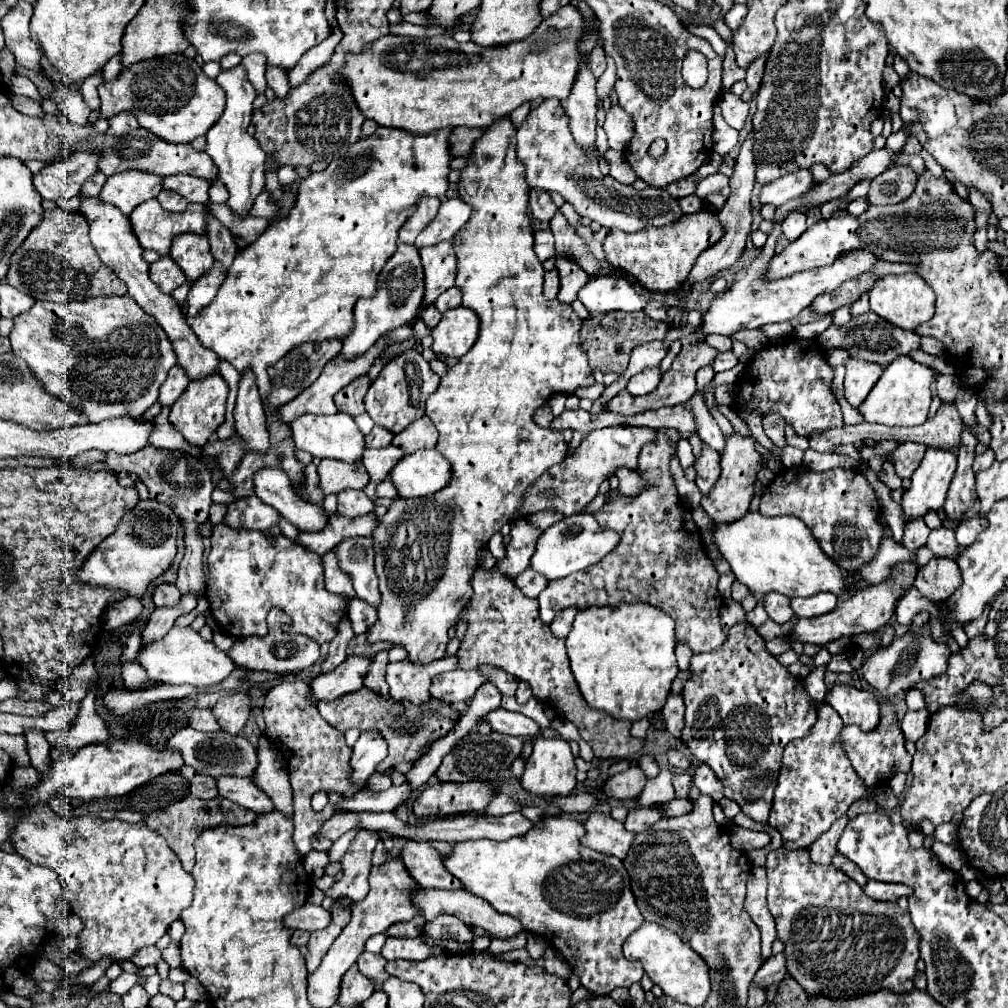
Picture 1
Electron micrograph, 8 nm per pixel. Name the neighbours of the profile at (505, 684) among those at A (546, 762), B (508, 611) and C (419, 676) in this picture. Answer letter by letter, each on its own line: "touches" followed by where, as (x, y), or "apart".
A: apart
B: touches (500, 669)
C: apart

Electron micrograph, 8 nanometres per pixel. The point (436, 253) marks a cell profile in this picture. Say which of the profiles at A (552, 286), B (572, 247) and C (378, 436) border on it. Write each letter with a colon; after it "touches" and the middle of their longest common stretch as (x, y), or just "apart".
A: apart
B: apart
C: apart

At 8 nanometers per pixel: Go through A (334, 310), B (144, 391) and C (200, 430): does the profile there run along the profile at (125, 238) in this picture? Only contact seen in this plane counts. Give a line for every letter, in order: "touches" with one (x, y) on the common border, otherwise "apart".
A: touches (199, 339)
B: touches (156, 321)
C: touches (204, 376)

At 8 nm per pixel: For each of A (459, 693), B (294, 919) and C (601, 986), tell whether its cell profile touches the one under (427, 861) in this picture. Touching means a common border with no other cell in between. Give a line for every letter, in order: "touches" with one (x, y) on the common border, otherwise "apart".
A: apart
B: apart
C: touches (452, 873)

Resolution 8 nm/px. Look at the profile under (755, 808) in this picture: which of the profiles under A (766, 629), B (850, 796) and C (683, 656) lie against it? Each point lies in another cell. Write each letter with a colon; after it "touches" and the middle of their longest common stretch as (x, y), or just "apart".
A: touches (760, 635)
B: touches (781, 762)
C: touches (690, 662)

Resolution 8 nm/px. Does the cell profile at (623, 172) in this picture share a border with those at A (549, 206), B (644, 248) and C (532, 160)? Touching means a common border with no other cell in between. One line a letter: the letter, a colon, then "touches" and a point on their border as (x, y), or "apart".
A: apart
B: apart
C: touches (619, 181)

